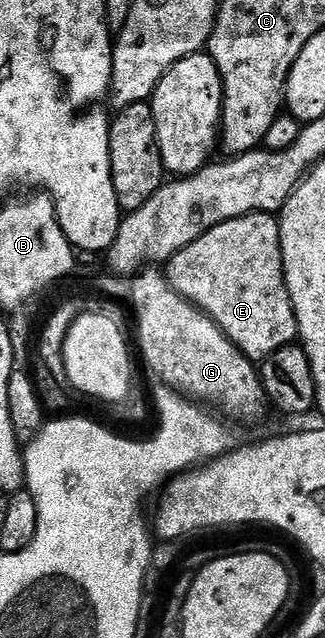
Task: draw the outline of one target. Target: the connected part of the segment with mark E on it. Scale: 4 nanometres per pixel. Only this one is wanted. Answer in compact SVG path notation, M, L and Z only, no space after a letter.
M267 214L239 216L236 220L223 219L165 264L165 276L171 287L206 312L211 321L229 337L231 343L252 362L262 362L267 357L276 355L280 350L286 349L297 336L295 311L291 308L287 289L277 286L277 248L273 243L276 236L276 221Z

